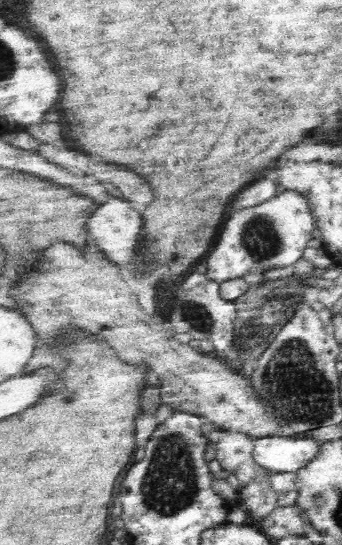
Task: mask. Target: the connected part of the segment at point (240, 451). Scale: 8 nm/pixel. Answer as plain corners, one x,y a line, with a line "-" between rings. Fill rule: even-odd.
243,431
224,432
218,443
216,459
222,468
233,470
241,464
252,462
254,437

